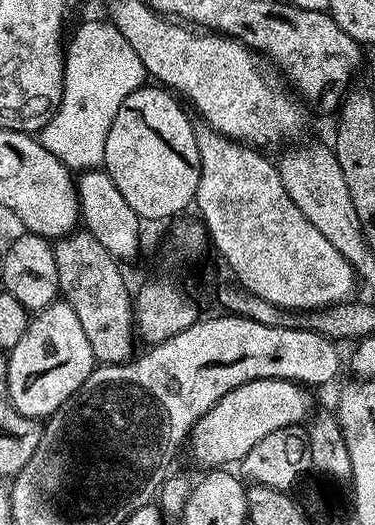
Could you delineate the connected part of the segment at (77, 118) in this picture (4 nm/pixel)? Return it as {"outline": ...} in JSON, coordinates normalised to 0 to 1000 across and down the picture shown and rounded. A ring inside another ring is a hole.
{"outline":[[[240,38],[224,44],[200,61],[187,84],[179,82],[165,190],[139,227],[120,236],[115,248],[104,250],[101,269],[117,276],[123,290],[133,290],[133,297],[144,297],[195,328],[275,318],[283,259],[293,251],[293,236],[304,236],[304,221],[315,221],[315,206],[325,206],[325,190],[336,190],[336,183],[347,183],[347,175],[357,175],[371,164],[387,162],[392,149],[368,103],[339,82],[325,61],[315,61],[296,42]]]}

